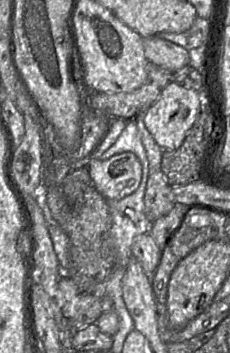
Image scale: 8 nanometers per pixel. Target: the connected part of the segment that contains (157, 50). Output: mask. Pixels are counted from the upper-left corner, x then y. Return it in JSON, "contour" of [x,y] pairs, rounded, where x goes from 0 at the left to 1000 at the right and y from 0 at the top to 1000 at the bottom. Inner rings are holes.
{"contour":[[[678,102],[622,110],[626,156],[652,181],[743,204],[822,181],[822,153],[796,133]]]}

